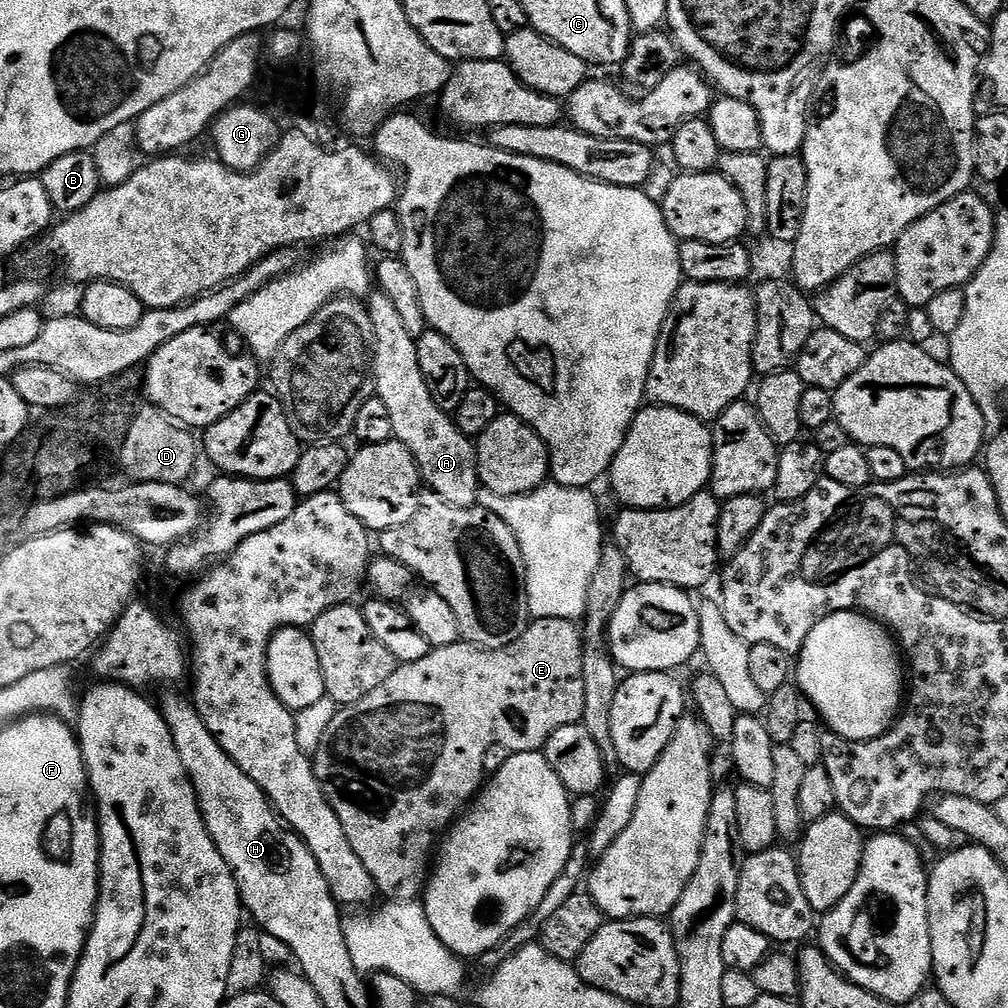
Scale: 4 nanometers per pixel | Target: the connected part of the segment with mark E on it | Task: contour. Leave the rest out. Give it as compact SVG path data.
M542 618L541 620L533 619L522 634L522 638L510 642L510 646L479 648L477 644L461 642L433 648L432 652L426 654L426 658L421 658L419 662L399 665L394 670L394 674L390 674L390 678L386 678L382 686L374 686L374 690L366 694L366 698L353 704L343 705L337 711L334 722L330 722L330 726L326 726L326 734L322 734L318 750L314 753L312 768L316 771L316 777L330 806L334 806L334 814L338 814L338 822L342 822L342 830L346 830L346 838L350 838L350 846L354 846L354 854L362 858L362 866L366 866L368 873L376 879L376 886L381 897L384 896L389 901L416 900L423 893L428 883L430 865L433 863L434 849L438 841L447 833L461 809L481 791L481 760L490 746L497 744L504 746L508 748L509 753L539 752L550 738L550 734L554 734L554 730L559 730L561 726L581 723L585 705L581 633L581 629L571 620Z

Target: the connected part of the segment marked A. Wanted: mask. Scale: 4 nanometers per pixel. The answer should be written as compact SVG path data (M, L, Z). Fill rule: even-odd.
M373 291L367 297L366 307L372 323L372 379L376 382L374 395L386 405L390 423L394 425L393 437L399 440L416 459L420 467L420 479L433 497L444 500L450 506L470 508L482 487L476 461L476 445L462 430L455 419L443 412L430 398L426 378L422 378L422 366L418 366L417 337L406 331L406 325L398 314L394 302L384 292Z

